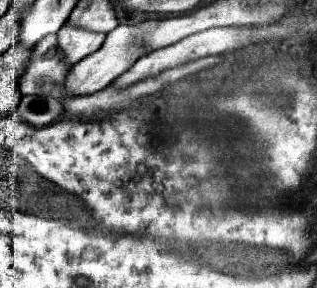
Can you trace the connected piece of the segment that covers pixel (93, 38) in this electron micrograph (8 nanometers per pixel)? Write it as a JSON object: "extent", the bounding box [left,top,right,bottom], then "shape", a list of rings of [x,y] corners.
{"extent":[58,25,102,65],"shape":[[[64,25],[58,31],[58,47],[68,65],[74,65],[86,55],[94,53],[102,43],[102,33],[82,33],[82,29],[70,29],[70,25]]]}

